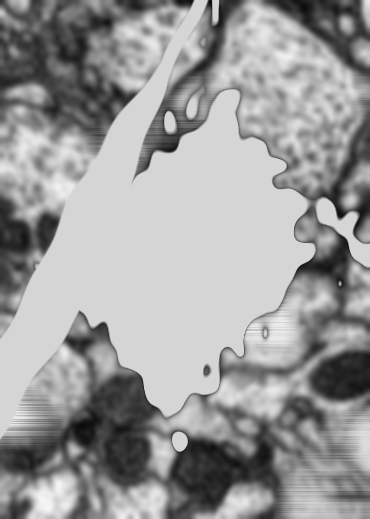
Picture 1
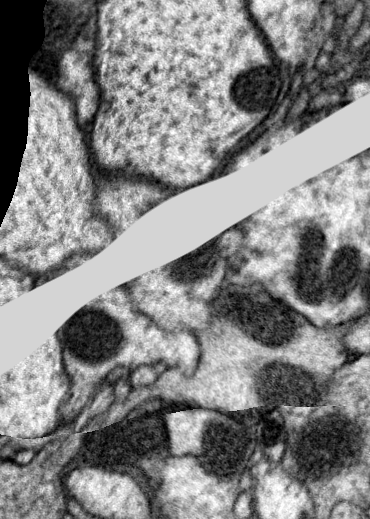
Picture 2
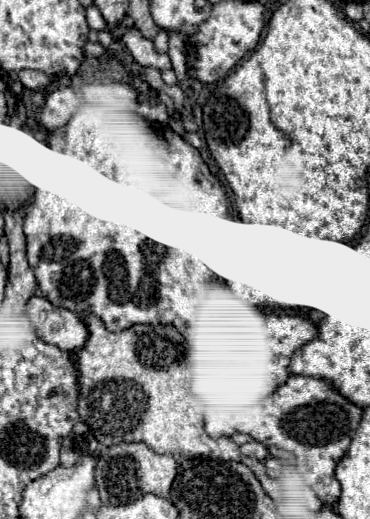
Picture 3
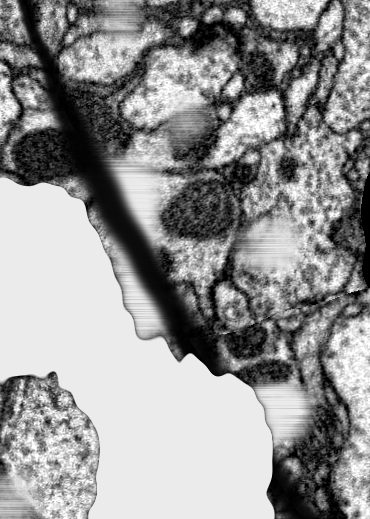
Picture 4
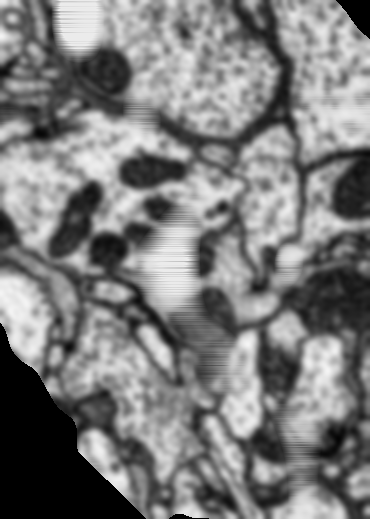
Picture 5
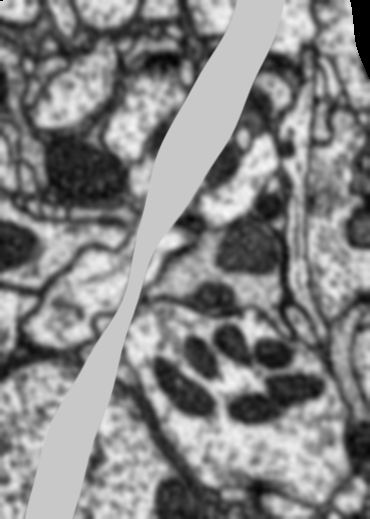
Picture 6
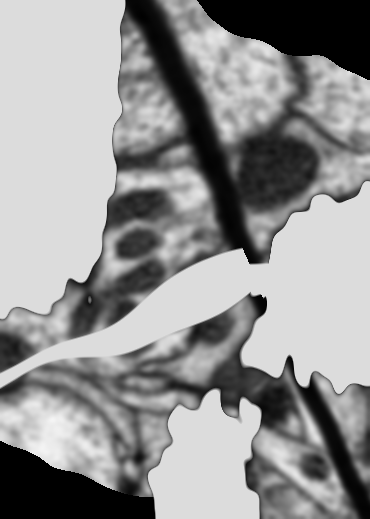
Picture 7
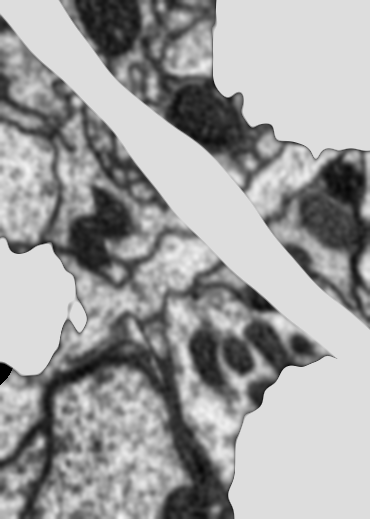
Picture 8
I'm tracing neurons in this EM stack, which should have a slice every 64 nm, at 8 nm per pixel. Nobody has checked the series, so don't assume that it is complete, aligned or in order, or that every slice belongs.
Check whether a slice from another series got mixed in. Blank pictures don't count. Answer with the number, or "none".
none

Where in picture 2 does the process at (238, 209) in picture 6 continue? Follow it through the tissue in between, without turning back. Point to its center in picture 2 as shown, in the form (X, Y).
(280, 502)

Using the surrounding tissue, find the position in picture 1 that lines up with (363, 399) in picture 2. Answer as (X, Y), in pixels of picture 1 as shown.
(44, 384)

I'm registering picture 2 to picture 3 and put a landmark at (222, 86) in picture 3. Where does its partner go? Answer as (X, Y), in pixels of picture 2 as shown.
(270, 57)

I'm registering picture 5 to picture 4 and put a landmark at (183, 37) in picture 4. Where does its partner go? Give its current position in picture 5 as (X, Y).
(349, 427)

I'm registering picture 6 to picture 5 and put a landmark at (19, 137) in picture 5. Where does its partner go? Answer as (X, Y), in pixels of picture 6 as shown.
(283, 499)

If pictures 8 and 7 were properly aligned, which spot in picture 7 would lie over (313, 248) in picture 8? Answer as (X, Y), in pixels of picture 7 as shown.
(218, 354)

